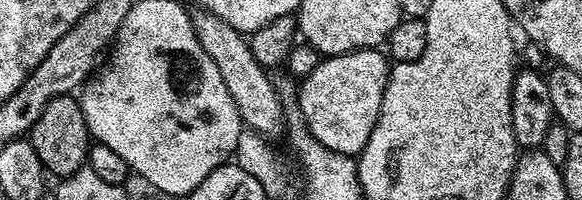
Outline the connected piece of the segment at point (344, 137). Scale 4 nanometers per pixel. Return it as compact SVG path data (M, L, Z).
M379 48L325 56L299 82L303 128L330 151L356 157L366 147L374 123L378 123L389 72L389 58Z

